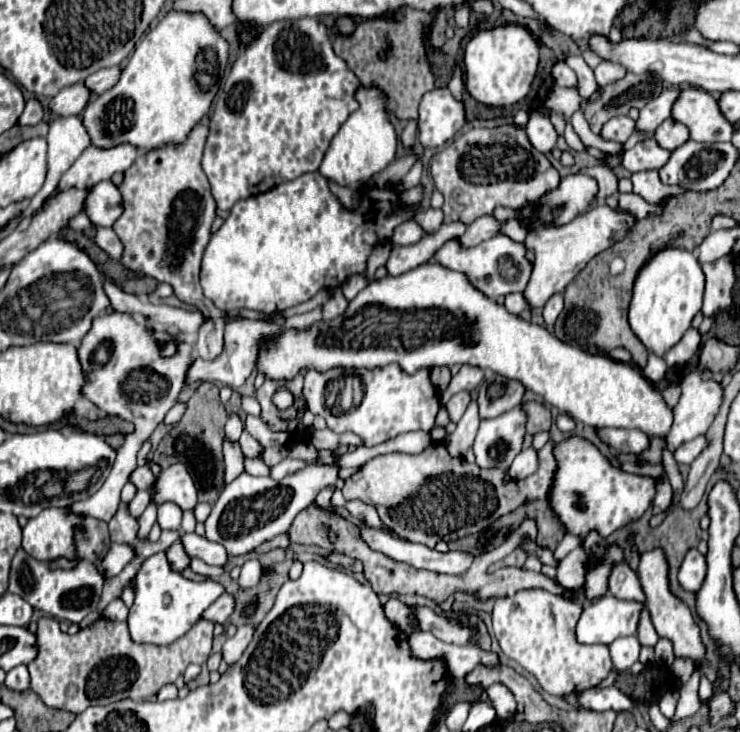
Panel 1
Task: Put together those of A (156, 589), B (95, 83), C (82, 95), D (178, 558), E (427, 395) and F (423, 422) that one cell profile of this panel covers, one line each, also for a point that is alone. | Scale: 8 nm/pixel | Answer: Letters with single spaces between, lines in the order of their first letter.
A
B
C
D
E F

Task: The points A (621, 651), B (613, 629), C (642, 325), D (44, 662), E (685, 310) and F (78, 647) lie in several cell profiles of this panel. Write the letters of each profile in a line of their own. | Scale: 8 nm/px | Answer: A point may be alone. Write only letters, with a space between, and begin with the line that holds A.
A
B
C E
D F

